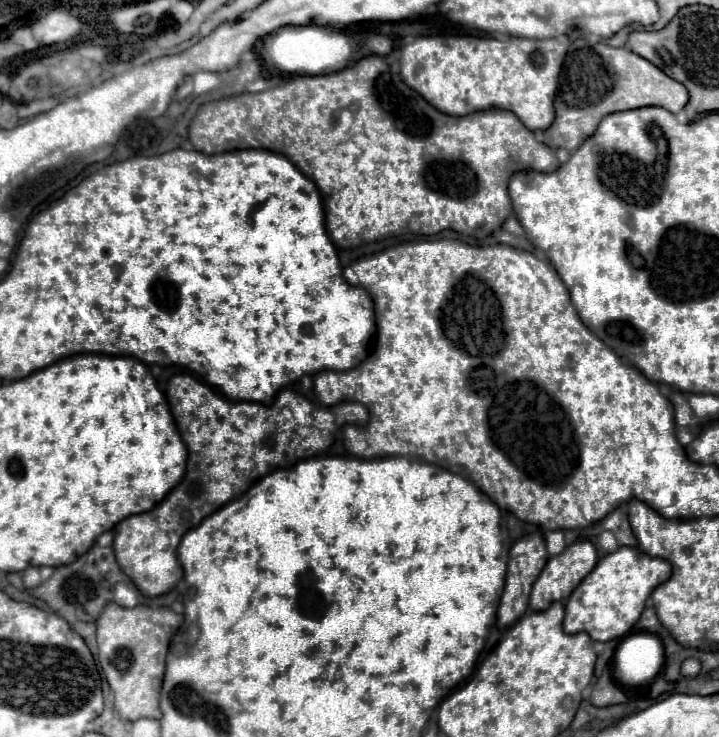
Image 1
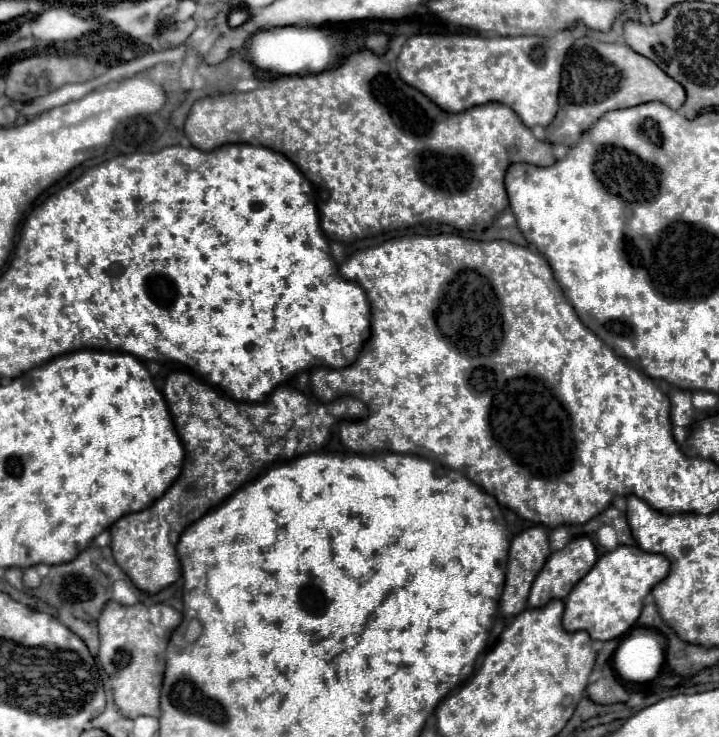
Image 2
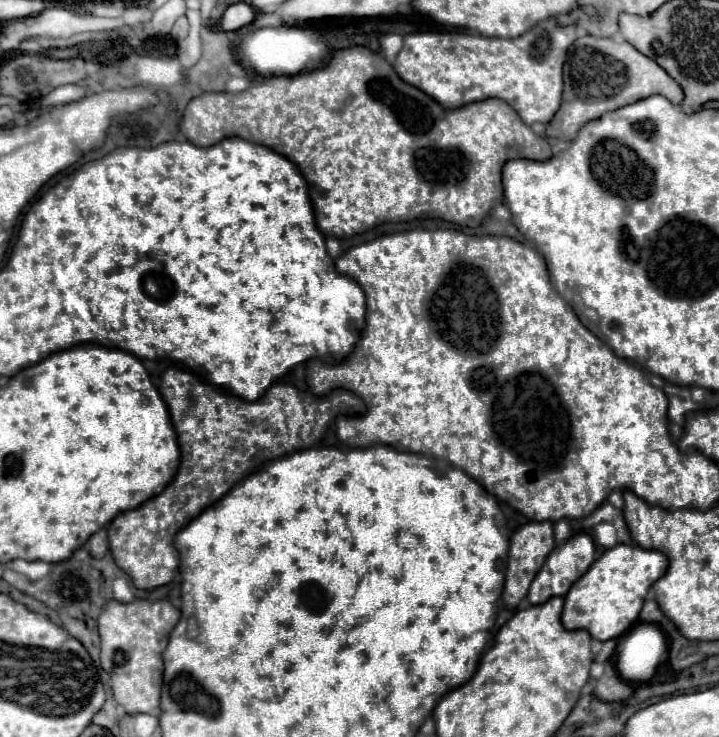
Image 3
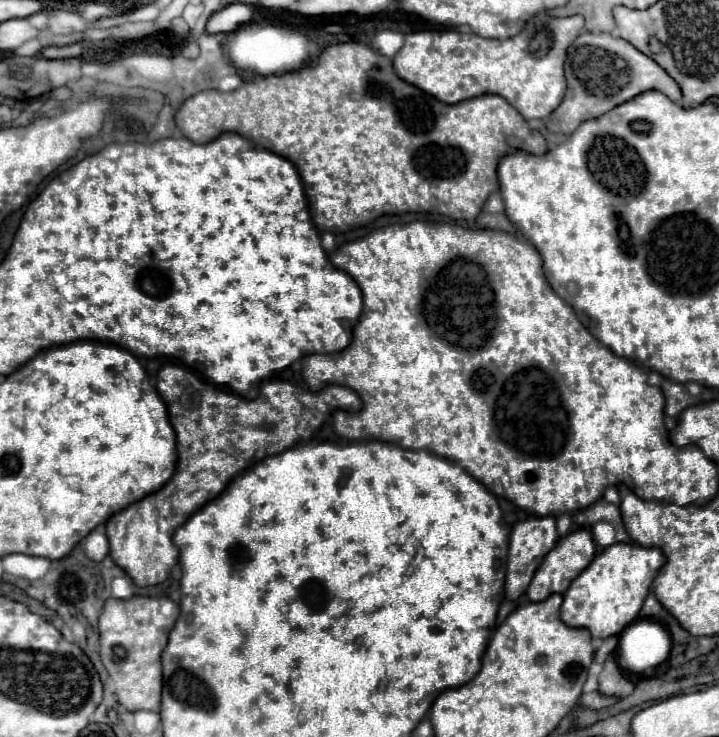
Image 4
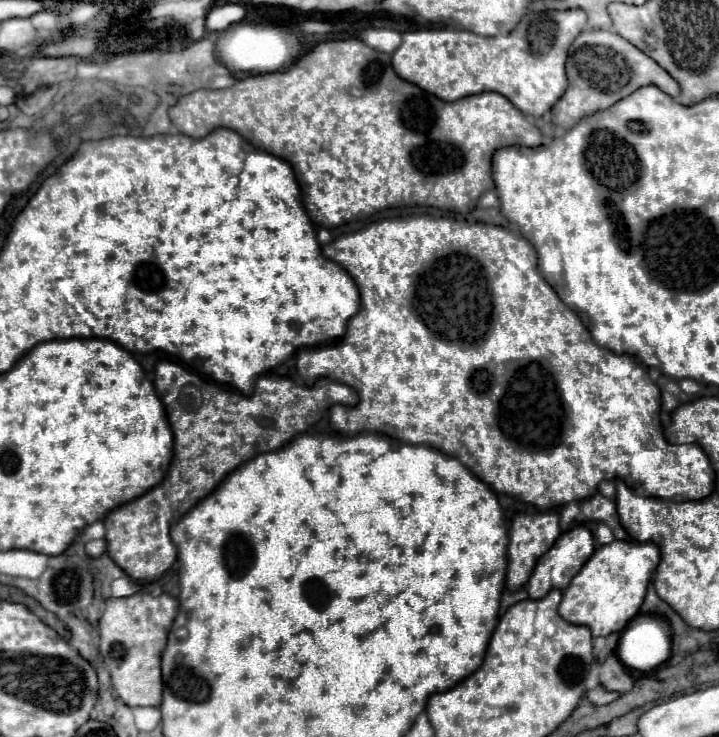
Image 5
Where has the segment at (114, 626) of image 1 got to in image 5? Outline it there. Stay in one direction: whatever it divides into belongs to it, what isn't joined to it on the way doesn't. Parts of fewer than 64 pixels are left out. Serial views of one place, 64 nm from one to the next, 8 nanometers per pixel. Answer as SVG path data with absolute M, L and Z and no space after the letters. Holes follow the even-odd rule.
M136 592L128 598L108 598L106 610L98 622L100 654L110 672L112 686L128 706L160 706L162 674L160 656L166 648L168 630L178 614L178 600L170 594L152 596Z

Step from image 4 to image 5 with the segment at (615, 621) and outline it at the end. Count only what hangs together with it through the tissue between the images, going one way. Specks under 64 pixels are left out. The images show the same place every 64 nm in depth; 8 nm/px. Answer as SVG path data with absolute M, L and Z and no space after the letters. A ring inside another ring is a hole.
M614 540L594 550L582 570L572 578L562 592L558 612L570 624L584 624L592 630L592 636L608 636L624 630L624 626L640 612L646 588L652 572L660 562L660 550L656 544Z

